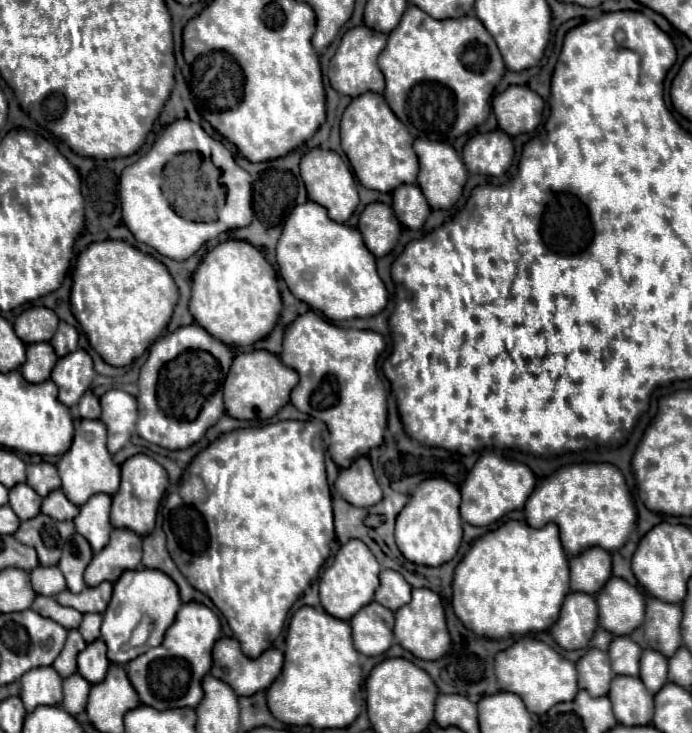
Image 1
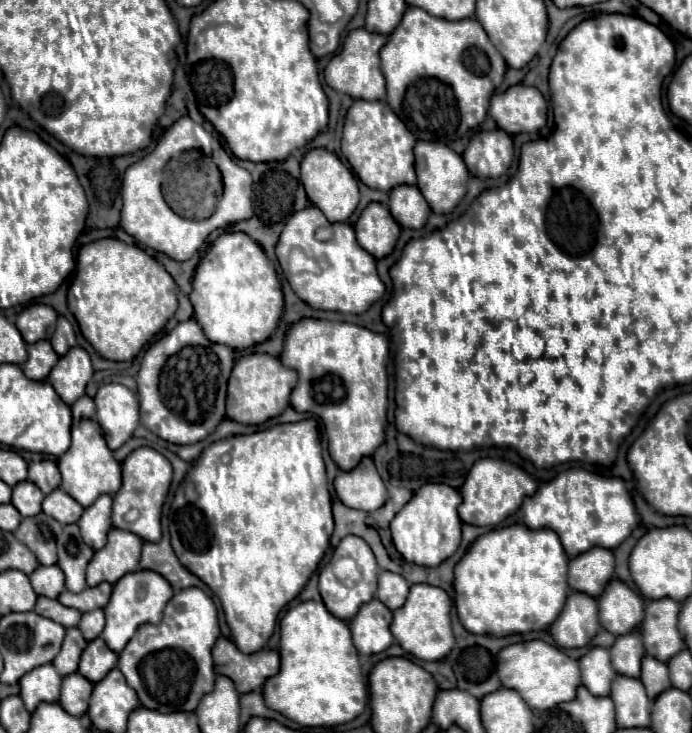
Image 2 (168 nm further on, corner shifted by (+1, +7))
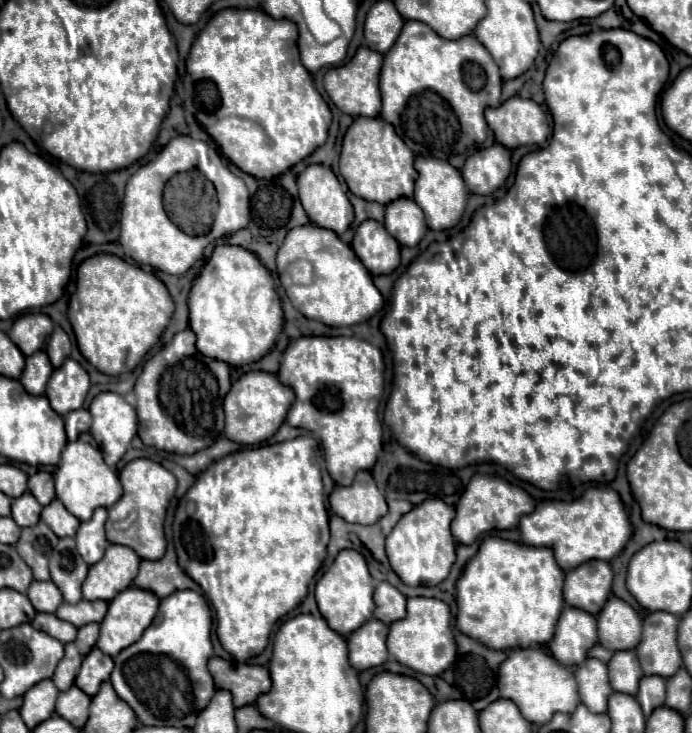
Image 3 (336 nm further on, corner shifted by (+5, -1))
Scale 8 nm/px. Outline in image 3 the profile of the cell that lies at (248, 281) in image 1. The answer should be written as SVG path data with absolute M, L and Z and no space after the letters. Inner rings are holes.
M223 244L203 266L188 297L189 326L197 336L197 352L231 366L263 358L283 328L283 310L269 270L259 258L241 248Z

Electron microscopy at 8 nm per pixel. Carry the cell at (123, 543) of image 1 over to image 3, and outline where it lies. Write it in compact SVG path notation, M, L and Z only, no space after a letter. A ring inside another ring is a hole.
M111 544L97 564L89 568L83 584L85 600L113 600L121 590L133 584L141 558L127 546Z

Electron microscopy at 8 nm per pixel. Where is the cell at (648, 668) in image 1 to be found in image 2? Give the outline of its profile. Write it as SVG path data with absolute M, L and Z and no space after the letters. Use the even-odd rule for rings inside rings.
M647 654L641 662L641 682L645 684L649 700L653 700L657 694L671 686L667 664L661 660L653 660L653 656Z

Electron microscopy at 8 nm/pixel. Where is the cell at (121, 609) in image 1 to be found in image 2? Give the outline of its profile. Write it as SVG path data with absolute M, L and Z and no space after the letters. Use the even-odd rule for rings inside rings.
M129 572L125 574L115 586L113 586L113 596L109 604L103 608L105 612L105 628L101 632L101 638L113 648L113 652L121 652L125 644L131 640L135 634L137 626L141 624L159 624L165 604L173 598L173 588L169 588L169 582L163 576L157 576L157 572Z

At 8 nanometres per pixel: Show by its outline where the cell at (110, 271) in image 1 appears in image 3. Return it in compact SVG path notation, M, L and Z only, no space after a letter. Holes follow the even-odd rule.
M97 254L77 268L77 290L67 316L81 354L103 374L131 372L161 338L171 314L173 300L165 284L117 256Z

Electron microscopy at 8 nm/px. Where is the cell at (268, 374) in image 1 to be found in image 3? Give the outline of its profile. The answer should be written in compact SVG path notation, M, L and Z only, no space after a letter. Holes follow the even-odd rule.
M247 372L237 382L233 382L229 394L225 396L225 436L243 446L255 446L271 438L277 428L285 422L285 416L293 404L293 390L277 380L269 372Z

